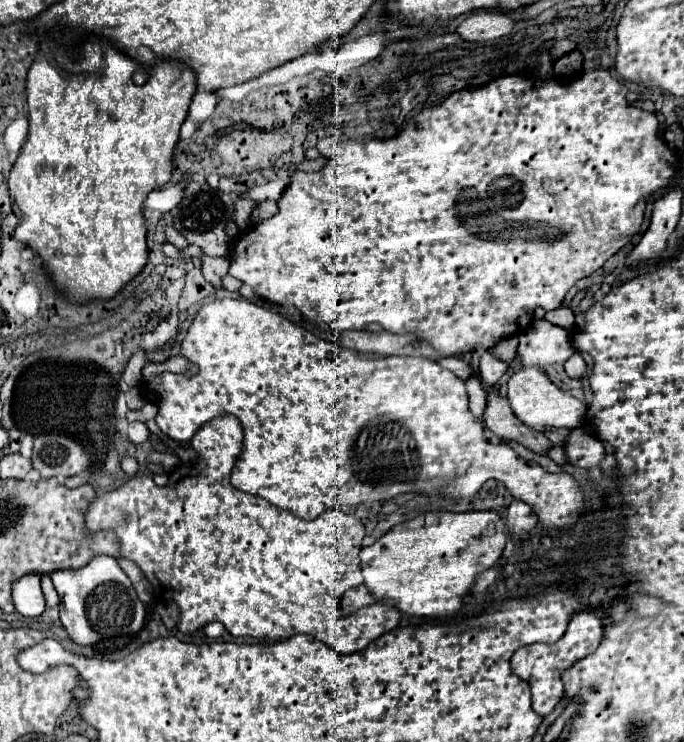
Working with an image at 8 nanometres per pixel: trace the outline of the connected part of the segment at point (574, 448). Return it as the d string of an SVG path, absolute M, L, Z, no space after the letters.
M575 428L567 438L565 450L567 450L567 460L581 468L599 466L601 460L605 458L603 442L593 434L585 434L579 428Z

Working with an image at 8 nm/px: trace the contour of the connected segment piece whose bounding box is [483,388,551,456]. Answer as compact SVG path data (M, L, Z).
M485 388L485 392L487 392L487 410L483 416L485 426L495 436L499 436L507 442L519 442L525 448L529 448L531 452L535 452L539 456L547 456L547 452L551 448L551 440L543 432L521 424L517 420L517 416L513 414L507 398L499 396L493 388Z

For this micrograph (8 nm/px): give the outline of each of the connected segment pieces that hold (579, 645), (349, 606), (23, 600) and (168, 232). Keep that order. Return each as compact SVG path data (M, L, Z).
M583 608L571 616L571 620L567 624L567 632L555 644L531 644L531 646L519 648L513 654L511 668L521 680L529 682L533 700L535 700L535 712L539 716L551 714L555 710L555 706L561 702L561 698L565 694L563 680L561 680L563 672L567 668L571 668L577 660L593 654L597 650L597 646L601 644L601 640L603 640L603 622L599 618L599 608Z
M363 584L357 586L357 588L347 590L345 596L343 596L343 600L341 600L341 604L343 604L343 612L345 612L345 614L351 614L351 612L355 612L357 608L362 608L363 606L368 606L374 603L375 599L369 592L367 592L367 588L365 588Z
M39 574L23 576L13 584L13 604L19 614L25 618L41 616L45 610L45 598L39 584Z
M165 226L165 238L167 238L167 242L171 242L171 244L177 246L177 248L187 246L187 240L185 240L175 228L171 228L171 226Z

